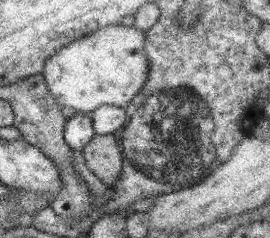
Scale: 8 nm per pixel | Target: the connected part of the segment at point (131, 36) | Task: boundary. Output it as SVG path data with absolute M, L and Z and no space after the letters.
M105 26L95 33L81 38L78 42L65 44L51 56L43 60L41 74L46 82L49 94L56 100L59 106L73 108L77 113L89 113L97 106L119 106L124 108L137 93L137 90L147 80L147 59L143 55L143 42L145 33L133 26Z

